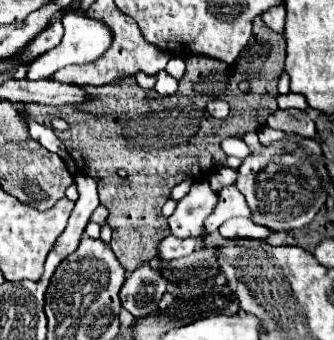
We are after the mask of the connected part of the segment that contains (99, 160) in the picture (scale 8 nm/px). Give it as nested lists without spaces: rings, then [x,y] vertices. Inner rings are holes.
[[[260,17],[254,21],[252,33],[254,39],[246,55],[232,65],[204,55],[192,55],[192,61],[186,59],[186,73],[178,81],[178,91],[174,95],[160,95],[154,89],[144,89],[128,75],[110,85],[82,85],[82,91],[90,95],[90,103],[72,103],[66,107],[24,105],[20,117],[26,123],[32,119],[50,127],[52,117],[62,117],[70,123],[70,129],[66,133],[56,133],[56,137],[72,155],[78,173],[98,179],[100,203],[110,211],[110,247],[126,271],[134,271],[142,261],[158,257],[158,245],[170,235],[168,219],[162,217],[162,205],[168,201],[172,187],[188,175],[206,179],[212,169],[226,159],[226,153],[220,149],[222,139],[258,131],[266,123],[266,117],[278,109],[276,83],[286,57],[282,35],[270,31]],[[242,81],[250,85],[248,93],[238,89]],[[208,99],[228,101],[230,115],[226,119],[212,117],[206,111]],[[118,169],[126,169],[128,177],[120,177]]]

